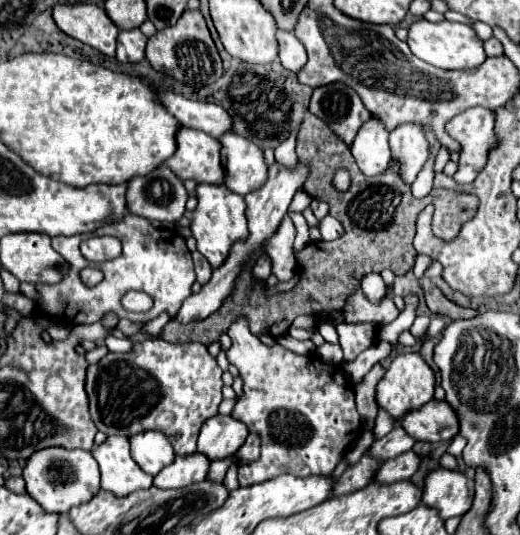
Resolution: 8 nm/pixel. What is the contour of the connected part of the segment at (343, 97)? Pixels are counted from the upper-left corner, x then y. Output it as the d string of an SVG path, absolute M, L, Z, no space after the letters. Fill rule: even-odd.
M341 83L313 89L309 111L323 119L347 145L353 143L361 123L371 117L357 91Z

